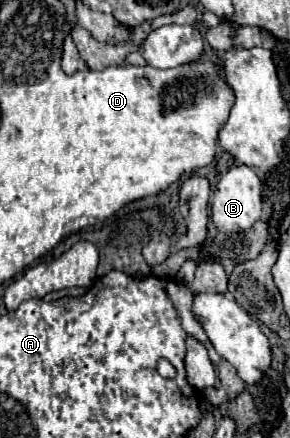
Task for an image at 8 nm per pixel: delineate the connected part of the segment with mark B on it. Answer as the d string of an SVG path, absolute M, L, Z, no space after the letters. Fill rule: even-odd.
M237 165L231 167L221 181L217 183L211 199L211 221L217 231L245 231L253 227L253 223L261 217L263 211L263 201L261 201L261 181L259 177L247 167L247 165Z

